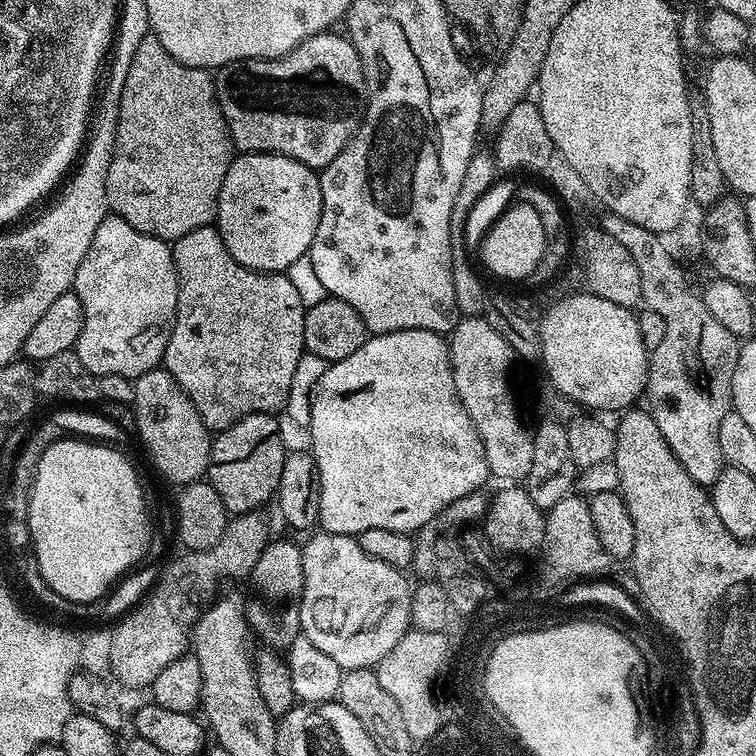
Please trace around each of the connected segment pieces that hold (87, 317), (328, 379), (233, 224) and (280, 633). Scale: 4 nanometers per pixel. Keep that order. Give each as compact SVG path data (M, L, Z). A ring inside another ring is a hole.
M115 214L104 216L101 224L98 225L98 231L94 234L94 242L90 242L90 250L86 250L86 258L82 258L82 262L78 266L74 291L76 297L82 302L82 310L84 311L84 325L82 326L82 334L76 343L75 352L81 359L81 366L85 373L97 378L110 374L135 378L146 374L152 368L161 367L164 351L172 333L172 324L176 320L176 303L178 302L178 278L169 241L159 240L150 234L142 234L142 230L134 230L134 226L130 226L130 222L126 222Z
M398 330L369 335L362 347L354 350L350 358L331 361L325 373L312 388L310 402L310 422L307 431L312 434L310 451L316 459L320 475L320 519L319 527L326 532L343 536L359 537L362 530L398 530L409 534L419 533L420 529L430 522L439 511L450 502L458 502L466 494L483 489L484 483L490 480L486 450L482 450L482 438L478 438L478 430L474 430L474 422L470 422L470 414L462 406L454 386L452 363L448 353L448 340L441 333L430 330Z
M245 152L237 155L230 170L226 170L214 224L226 250L242 266L253 268L255 272L287 273L292 262L308 255L321 218L322 186L317 169L273 152Z
M273 539L262 550L262 558L252 568L250 580L268 599L268 604L251 605L250 622L272 650L286 650L301 636L300 631L300 595L304 589L304 570L302 562L304 553L299 543L292 540ZM260 630L260 632L259 632Z

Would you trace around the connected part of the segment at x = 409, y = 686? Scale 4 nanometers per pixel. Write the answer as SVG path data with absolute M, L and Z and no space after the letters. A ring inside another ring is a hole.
M410 630L374 669L378 682L382 682L382 687L388 691L390 698L398 702L398 710L402 710L406 730L414 742L429 742L434 738L432 732L436 728L436 711L430 703L430 689L440 659L448 652L448 644L442 641L442 635L443 632Z

